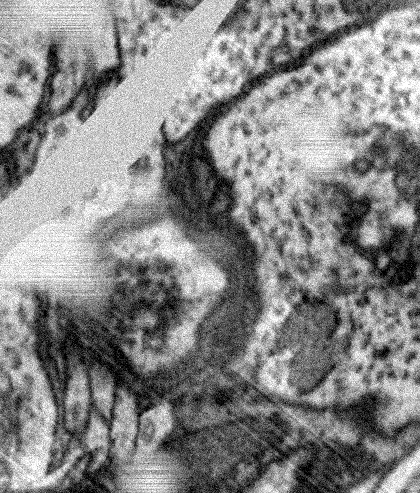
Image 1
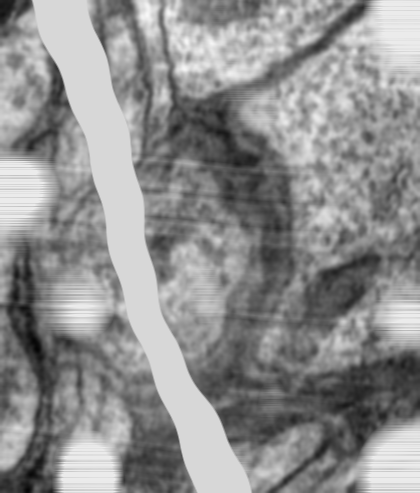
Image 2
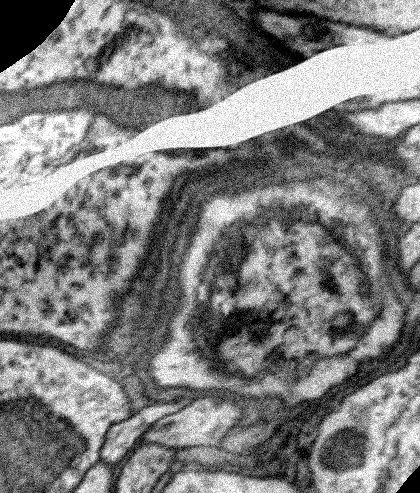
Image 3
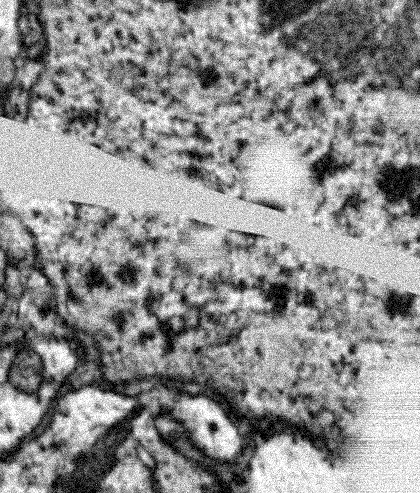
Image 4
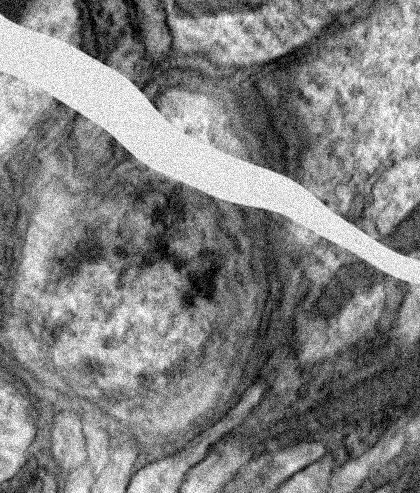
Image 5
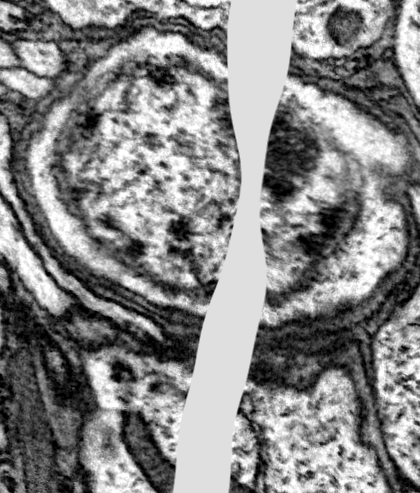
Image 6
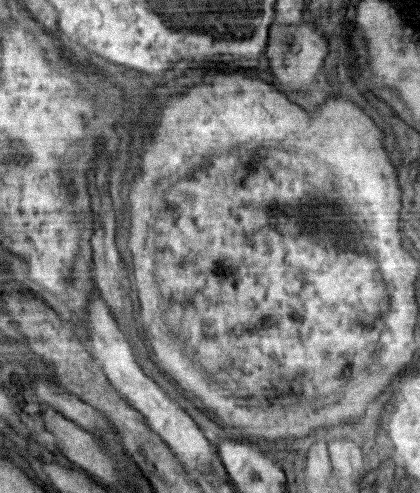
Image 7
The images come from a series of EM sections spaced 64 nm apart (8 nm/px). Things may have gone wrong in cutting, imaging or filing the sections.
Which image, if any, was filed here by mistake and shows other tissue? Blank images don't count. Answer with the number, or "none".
4

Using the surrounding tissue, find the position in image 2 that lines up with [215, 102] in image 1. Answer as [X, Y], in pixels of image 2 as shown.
[232, 81]

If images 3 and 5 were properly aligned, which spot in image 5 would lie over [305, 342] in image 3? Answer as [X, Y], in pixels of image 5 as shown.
[82, 289]

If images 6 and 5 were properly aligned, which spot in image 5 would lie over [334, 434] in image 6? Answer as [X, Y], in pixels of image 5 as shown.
[364, 76]

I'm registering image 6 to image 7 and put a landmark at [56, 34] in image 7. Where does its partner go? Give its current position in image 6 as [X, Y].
[379, 454]

